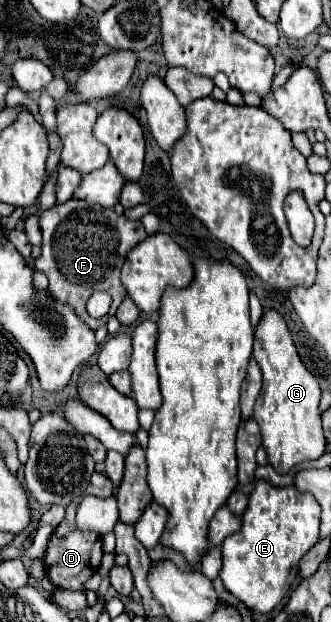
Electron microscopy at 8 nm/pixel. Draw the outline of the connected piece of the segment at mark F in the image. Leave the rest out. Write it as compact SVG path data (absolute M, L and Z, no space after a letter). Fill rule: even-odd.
M67 200L65 204L55 204L51 210L41 214L41 230L43 248L39 260L35 260L35 268L49 278L47 292L51 292L53 300L59 300L59 304L67 302L67 306L71 306L91 330L105 326L107 320L115 316L121 300L127 296L121 286L119 272L125 254L147 238L143 224L117 216L113 208L91 206L83 200ZM97 290L111 294L111 308L103 318L91 318L85 308L89 296Z

